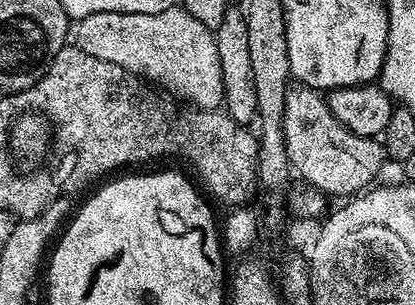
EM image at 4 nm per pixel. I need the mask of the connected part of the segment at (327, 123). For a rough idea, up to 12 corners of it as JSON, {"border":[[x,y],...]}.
{"border":[[285,93],[290,170],[330,198],[368,190],[387,161],[328,100]]}

